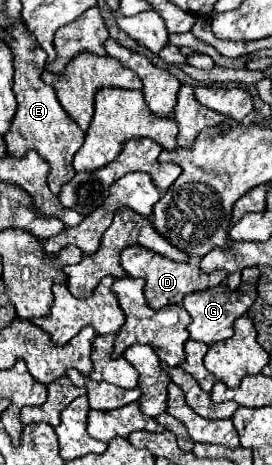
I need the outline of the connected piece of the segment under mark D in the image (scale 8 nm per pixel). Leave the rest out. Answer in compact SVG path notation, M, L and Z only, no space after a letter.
M137 244L129 246L121 252L121 266L127 272L127 276L143 278L147 282L145 298L153 310L159 310L159 308L165 308L171 304L181 304L187 294L197 292L197 290L215 288L227 278L225 270L215 270L211 274L205 274L205 272L201 272L201 268L195 262L173 262L173 260L159 256L157 252L153 252L149 248L141 248Z

